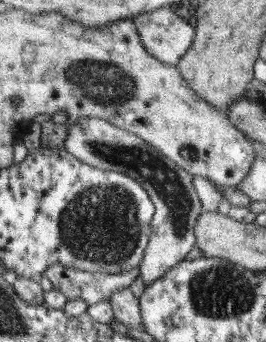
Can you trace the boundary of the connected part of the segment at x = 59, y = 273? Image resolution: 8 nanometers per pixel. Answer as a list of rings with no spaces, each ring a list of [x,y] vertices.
[[[54,265],[48,274],[54,288],[64,293],[68,300],[81,298],[87,304],[110,302],[117,290],[129,288],[140,275],[140,267],[115,274],[77,270],[73,267]]]

